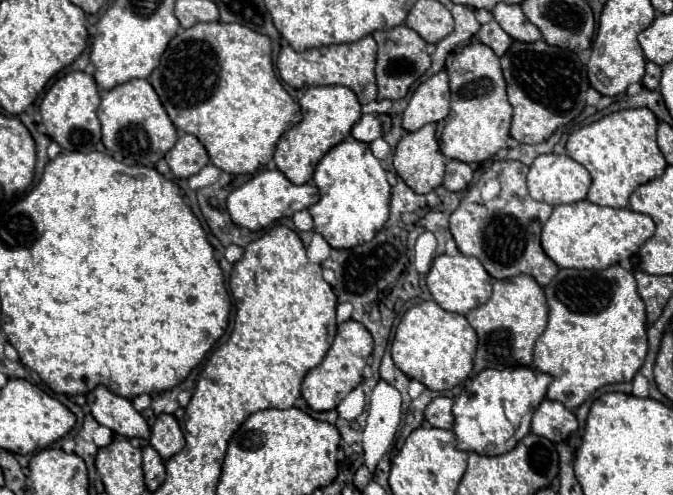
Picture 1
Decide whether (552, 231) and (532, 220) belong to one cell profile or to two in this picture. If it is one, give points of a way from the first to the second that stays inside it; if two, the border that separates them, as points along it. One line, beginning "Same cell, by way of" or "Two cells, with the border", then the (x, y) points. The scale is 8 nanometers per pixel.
Two cells, with the border (554, 207), (551, 217), (543, 226), (540, 239), (545, 254), (560, 269)

